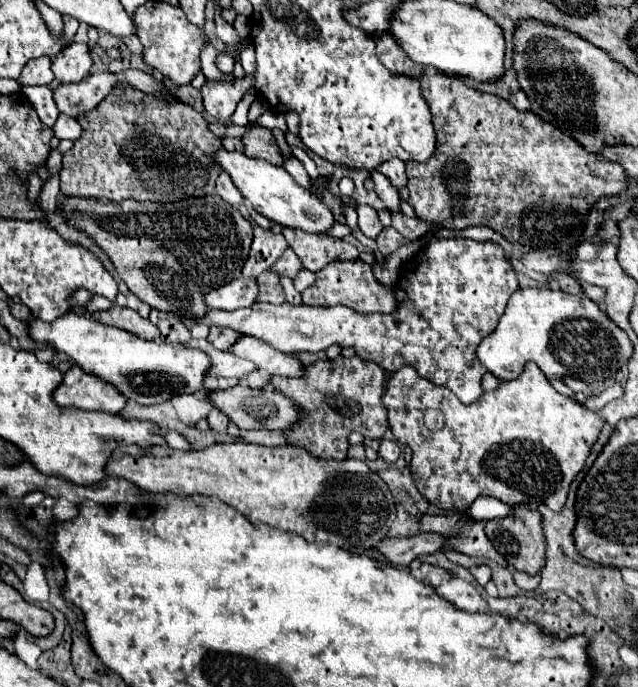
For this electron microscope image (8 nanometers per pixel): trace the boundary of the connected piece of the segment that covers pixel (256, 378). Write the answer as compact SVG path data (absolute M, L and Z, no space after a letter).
M259 369L255 373L249 373L247 377L241 379L241 383L245 383L247 387L263 387L265 381L267 381L267 373L263 373Z

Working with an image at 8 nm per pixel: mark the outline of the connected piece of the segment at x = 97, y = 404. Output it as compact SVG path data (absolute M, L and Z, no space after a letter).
M71 367L59 387L53 391L53 401L59 407L73 407L81 411L105 411L119 413L125 407L125 399L113 385L85 375L79 367Z

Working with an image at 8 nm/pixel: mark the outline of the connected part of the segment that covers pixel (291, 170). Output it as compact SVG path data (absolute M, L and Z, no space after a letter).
M293 157L293 159L285 159L283 167L287 169L287 173L289 173L289 175L291 175L303 189L309 189L309 191L313 189L313 187L311 187L311 177L307 175L305 167L303 167L295 157Z

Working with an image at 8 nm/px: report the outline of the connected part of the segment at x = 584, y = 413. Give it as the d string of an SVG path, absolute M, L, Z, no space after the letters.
M527 363L517 379L501 381L495 391L483 393L479 401L471 405L463 405L449 389L431 385L431 381L419 377L413 365L405 365L391 377L383 405L387 407L389 427L395 439L413 451L411 475L417 491L441 511L465 511L479 495L491 495L509 505L519 505L523 501L545 503L549 497L549 509L561 511L569 483L581 471L603 427L597 413L557 393L533 363Z

